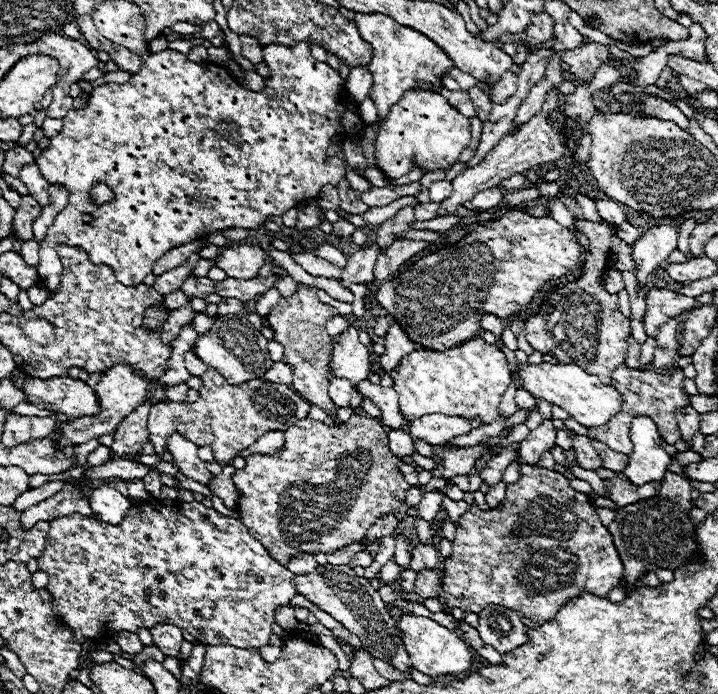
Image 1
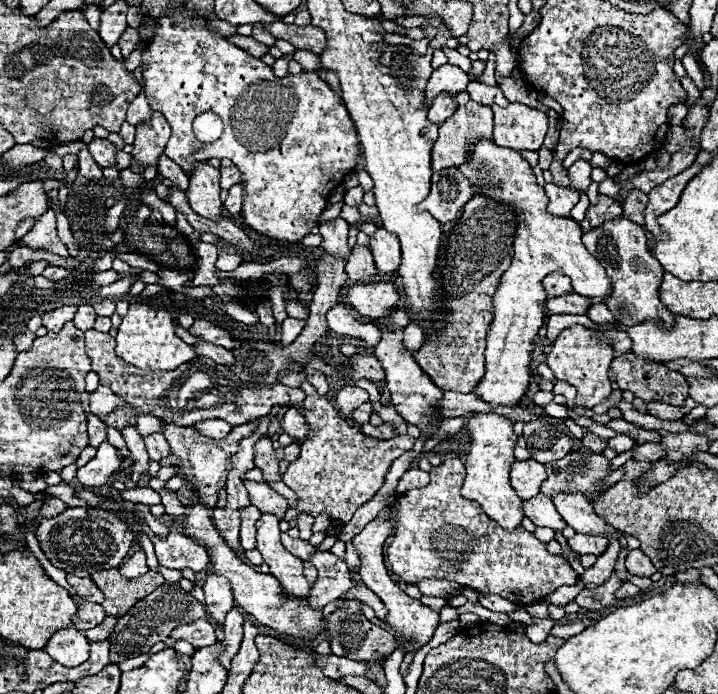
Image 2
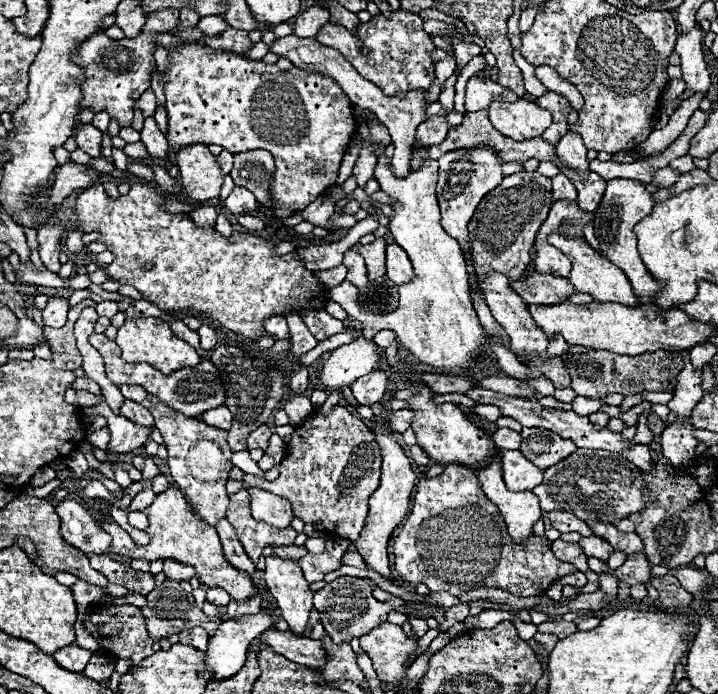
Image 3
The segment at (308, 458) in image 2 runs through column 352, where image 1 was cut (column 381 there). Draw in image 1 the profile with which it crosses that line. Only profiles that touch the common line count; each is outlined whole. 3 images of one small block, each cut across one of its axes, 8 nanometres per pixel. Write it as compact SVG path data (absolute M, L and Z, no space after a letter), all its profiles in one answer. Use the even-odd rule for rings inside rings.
M354 414L348 422L344 422L342 426L328 426L324 422L318 422L318 420L310 420L310 418L302 418L302 422L296 422L294 426L290 426L286 432L284 432L284 446L280 450L276 450L274 454L250 454L244 458L246 460L246 466L236 470L232 474L232 482L238 490L238 502L236 502L236 512L240 514L240 520L244 522L244 526L248 526L250 534L254 538L258 538L262 542L262 546L266 546L266 550L270 550L270 556L280 562L282 566L286 566L290 562L292 556L298 556L298 554L314 554L314 552L322 552L322 554L334 554L336 550L348 546L348 544L354 544L354 542L360 542L366 538L370 526L376 522L376 518L380 518L382 514L388 514L388 512L398 512L398 506L400 502L406 498L406 492L408 492L408 484L400 472L400 458L392 454L392 450L388 448L388 434L386 434L386 428L382 426L380 420L376 418L370 418L366 414Z

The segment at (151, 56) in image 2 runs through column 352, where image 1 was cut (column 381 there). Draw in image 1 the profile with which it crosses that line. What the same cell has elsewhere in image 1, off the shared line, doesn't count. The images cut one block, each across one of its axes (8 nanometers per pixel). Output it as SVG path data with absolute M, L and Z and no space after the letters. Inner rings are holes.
M424 90L406 92L402 102L390 110L388 118L376 126L376 132L378 168L388 178L408 174L412 166L420 166L426 172L436 172L440 168L450 170L470 144L470 120L440 94Z

